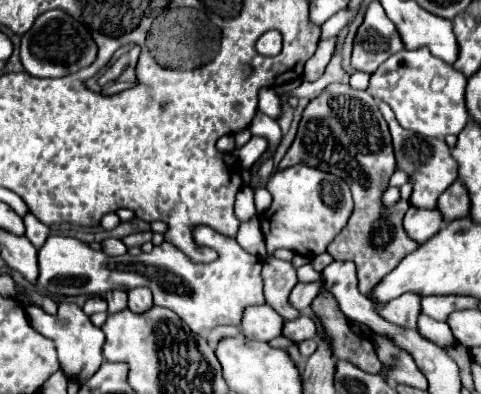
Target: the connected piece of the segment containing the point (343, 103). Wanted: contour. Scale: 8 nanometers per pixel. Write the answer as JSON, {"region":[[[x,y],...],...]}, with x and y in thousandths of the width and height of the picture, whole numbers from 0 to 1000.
{"region":[[[723,213],[678,218],[669,239],[644,254],[632,274],[620,340],[586,401],[582,426],[611,416],[665,426],[694,447],[711,447],[711,457],[723,462],[736,503],[736,533],[719,579],[682,624],[682,640],[694,660],[732,660],[740,670],[744,731],[765,751],[794,701],[823,680],[844,645],[869,629],[869,619],[857,614],[836,579],[848,513],[827,513],[827,533],[790,523],[790,497],[802,482],[807,452],[823,431],[823,406],[807,315],[794,299],[778,249],[765,234],[732,228]]]}

